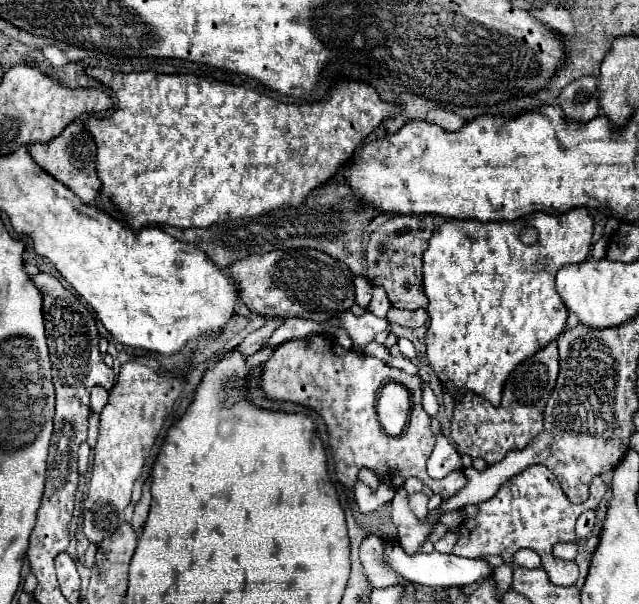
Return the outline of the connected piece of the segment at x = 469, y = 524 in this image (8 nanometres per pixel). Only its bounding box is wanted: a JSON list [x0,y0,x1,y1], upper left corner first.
[453,464,606,586]

